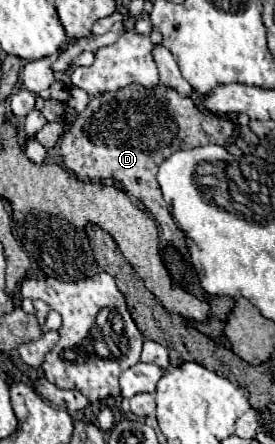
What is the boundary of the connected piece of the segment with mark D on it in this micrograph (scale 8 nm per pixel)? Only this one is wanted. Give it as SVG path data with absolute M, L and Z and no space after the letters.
M129 85L115 93L103 93L103 95L95 97L93 103L89 103L87 109L73 123L67 123L65 135L61 137L61 155L63 155L65 167L71 169L80 180L87 180L87 178L101 180L107 179L107 177L117 179L123 185L127 195L141 201L145 205L145 209L153 213L163 239L167 239L181 253L189 253L185 235L175 225L175 221L161 197L161 189L155 179L157 167L161 165L161 161L165 161L165 157L171 157L177 149L193 149L197 145L205 145L205 143L225 145L231 139L233 131L235 131L235 125L229 119L223 119L223 117L217 117L211 113L201 113L189 97L179 95L171 87L153 87L147 93L147 89L143 89L141 85Z

